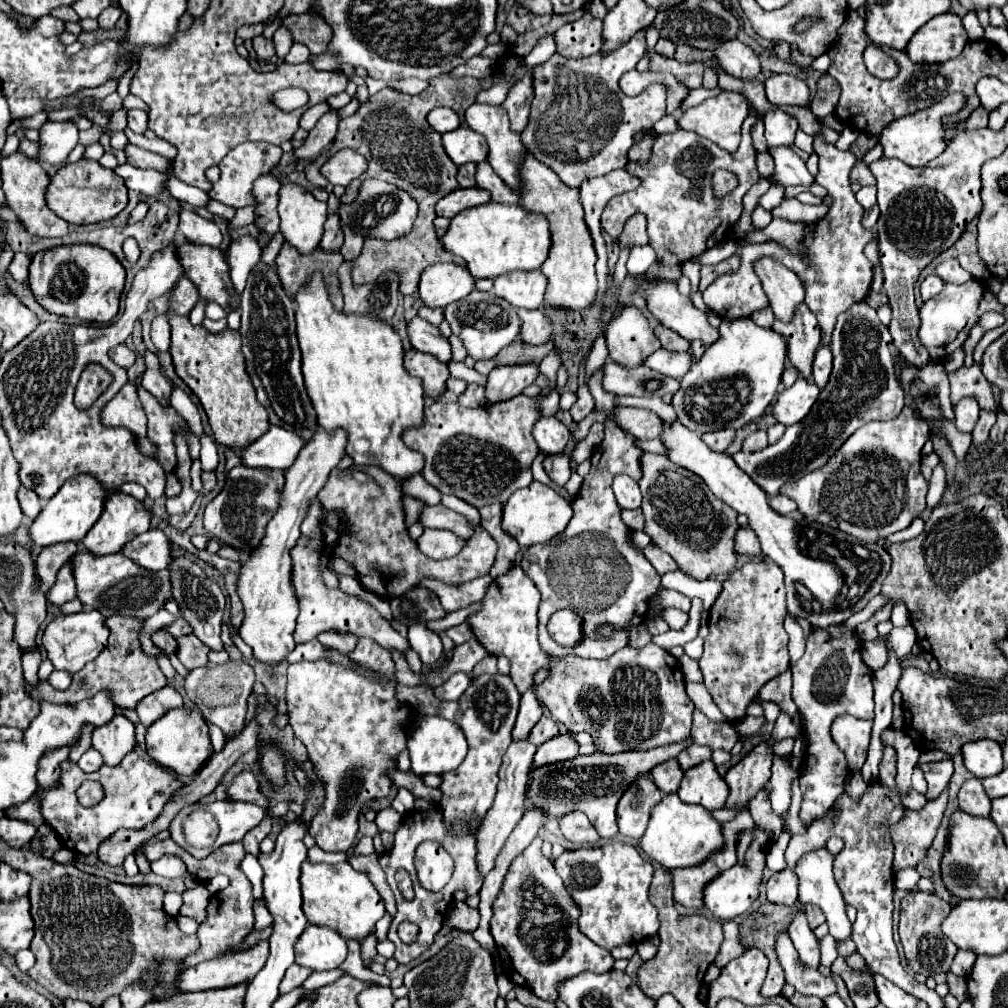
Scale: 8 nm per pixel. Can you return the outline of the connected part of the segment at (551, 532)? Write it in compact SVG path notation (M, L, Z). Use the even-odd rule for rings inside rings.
M532 482L526 488L520 488L518 492L514 492L508 502L504 504L502 510L502 530L512 536L520 548L530 548L534 544L546 544L548 540L552 540L556 534L564 532L564 528L568 526L570 518L572 518L572 506L566 498L562 498L556 490L552 490L546 484L540 482Z

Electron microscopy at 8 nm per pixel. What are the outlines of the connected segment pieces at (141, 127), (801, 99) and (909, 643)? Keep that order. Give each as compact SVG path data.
M128 110L128 128L136 134L142 134L146 130L148 114L144 110Z
M774 74L770 76L766 82L766 98L772 104L798 104L798 106L806 106L810 92L804 80L798 80L796 76L788 76L788 74Z
M904 626L898 630L892 628L892 632L888 634L888 650L894 652L898 660L910 656L910 650L914 644L916 644L916 634L912 626Z

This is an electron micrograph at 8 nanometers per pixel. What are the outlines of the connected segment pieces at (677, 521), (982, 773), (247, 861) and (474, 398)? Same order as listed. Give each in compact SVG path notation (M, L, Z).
M646 454L642 460L642 510L646 516L644 532L652 538L652 544L668 552L682 572L688 572L696 580L728 574L736 566L734 536L740 530L738 514L718 500L704 480L694 472L674 464L666 456Z
M988 738L964 744L962 758L964 758L964 766L980 780L996 776L1004 768L1000 744Z
M246 854L241 862L242 871L246 874L247 878L252 884L252 894L254 900L263 897L263 870L257 858L251 854Z
M468 386L460 396L458 396L458 402L462 406L484 406L482 404L484 396L482 396L482 388L480 386Z

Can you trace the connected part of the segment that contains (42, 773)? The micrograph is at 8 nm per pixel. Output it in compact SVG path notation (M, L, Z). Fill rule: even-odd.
M62 746L58 750L52 750L48 754L44 754L38 762L38 782L42 788L50 788L54 782L58 782L58 772L60 772L60 762L66 760L70 754L70 748L68 746Z

